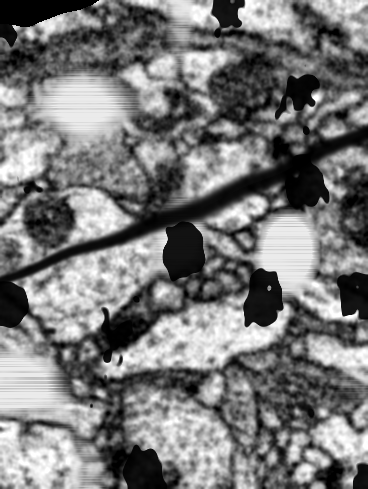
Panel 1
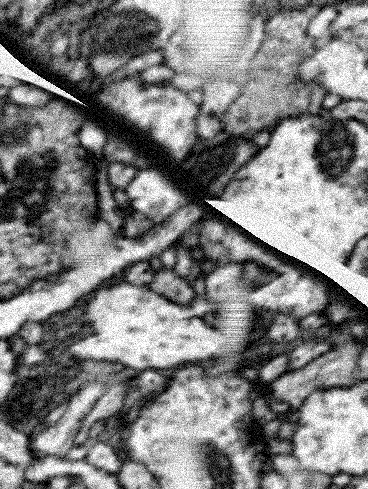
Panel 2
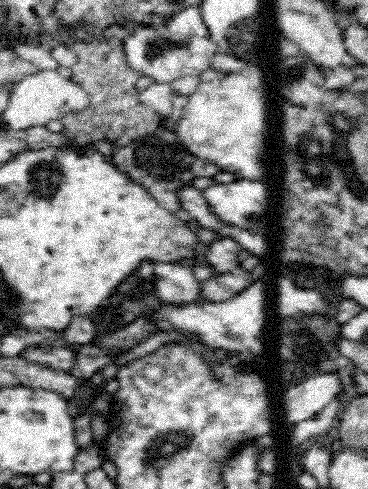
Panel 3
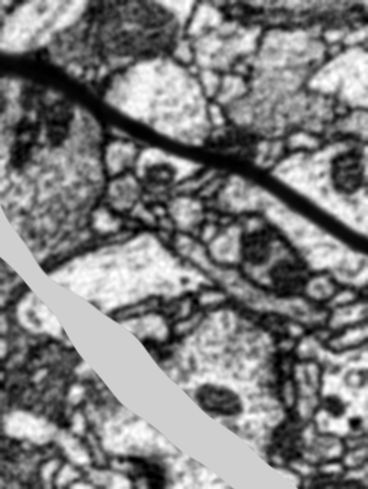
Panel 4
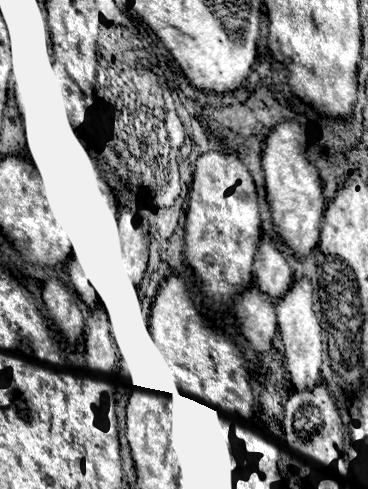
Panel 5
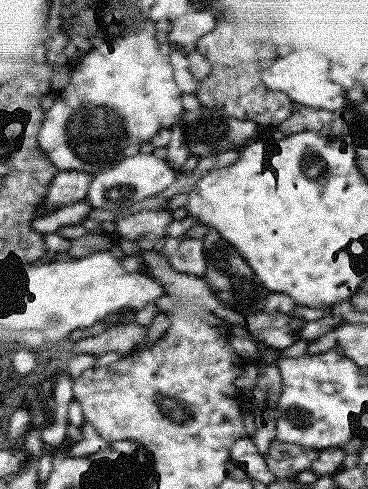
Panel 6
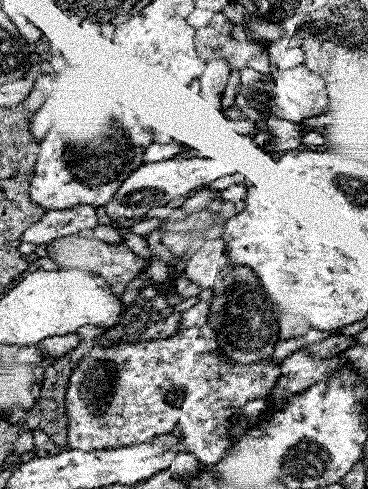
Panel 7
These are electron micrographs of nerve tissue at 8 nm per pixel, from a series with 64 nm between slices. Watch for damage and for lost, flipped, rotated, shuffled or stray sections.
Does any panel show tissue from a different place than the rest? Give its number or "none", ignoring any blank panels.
5

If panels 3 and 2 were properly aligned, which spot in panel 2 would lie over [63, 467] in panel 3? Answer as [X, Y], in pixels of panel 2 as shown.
[305, 468]

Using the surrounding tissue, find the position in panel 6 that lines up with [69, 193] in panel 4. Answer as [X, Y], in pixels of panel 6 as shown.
[24, 216]

